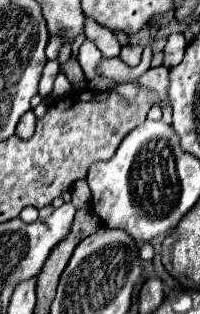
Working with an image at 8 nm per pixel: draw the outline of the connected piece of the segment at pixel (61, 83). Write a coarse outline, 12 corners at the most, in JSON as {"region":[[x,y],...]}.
{"region":[[60,72],[52,96],[60,98],[72,90],[68,78]]}

